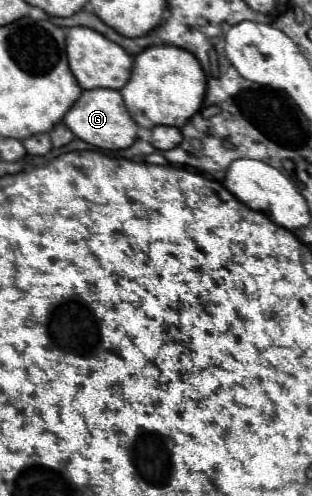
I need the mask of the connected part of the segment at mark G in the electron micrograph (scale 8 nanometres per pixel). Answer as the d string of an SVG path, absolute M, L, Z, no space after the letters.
M89 89L75 101L75 105L65 113L63 123L85 143L95 145L99 149L117 151L127 149L137 139L137 123L129 115L123 97L115 89Z

